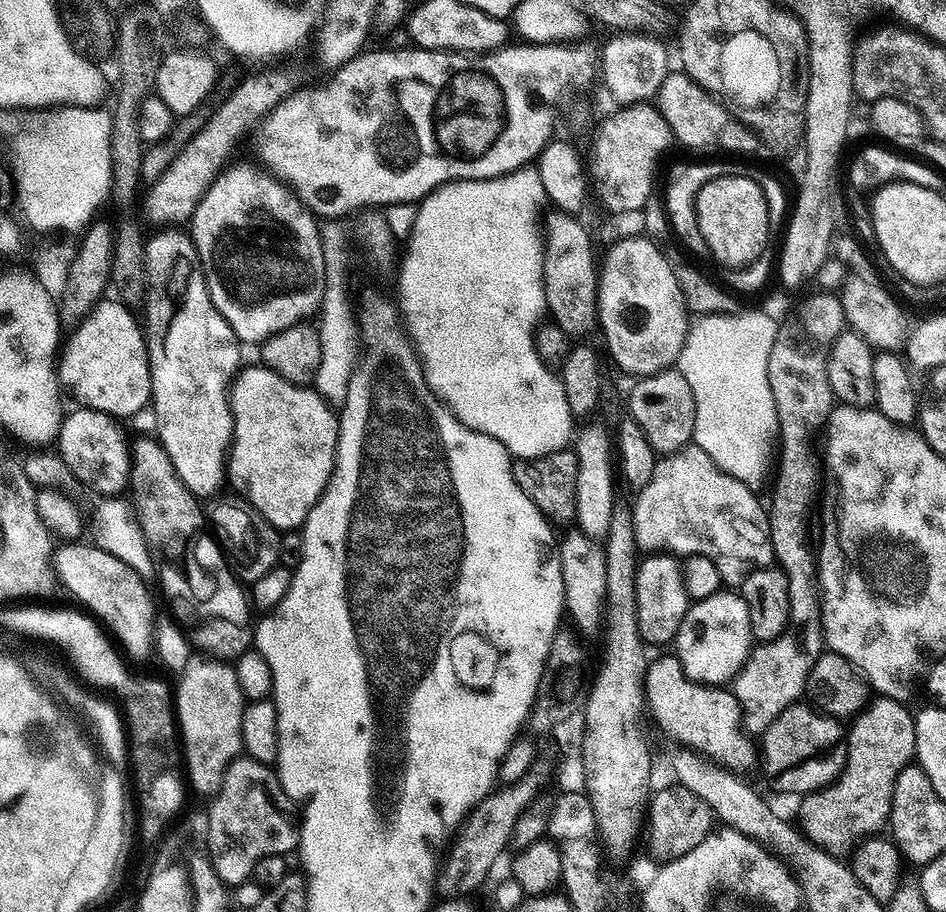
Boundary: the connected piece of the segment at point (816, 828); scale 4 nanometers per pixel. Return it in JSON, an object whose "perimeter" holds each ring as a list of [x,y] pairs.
{"perimeter":[[[873,699],[851,721],[852,729],[847,729],[847,752],[840,775],[828,787],[810,792],[799,801],[798,827],[824,852],[851,853],[861,841],[875,837],[879,833],[876,831],[888,824],[894,782],[916,755],[916,722],[913,713],[904,708],[898,700]]]}

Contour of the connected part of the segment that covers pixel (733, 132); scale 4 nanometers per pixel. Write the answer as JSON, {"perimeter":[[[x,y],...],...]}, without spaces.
{"perimeter":[[[682,70],[669,71],[666,82],[658,90],[654,98],[654,106],[666,118],[672,131],[672,139],[677,145],[685,144],[688,148],[725,148],[728,152],[752,152],[758,148],[758,137],[751,128],[731,115],[729,109],[712,93],[707,92],[698,82],[694,82]]]}

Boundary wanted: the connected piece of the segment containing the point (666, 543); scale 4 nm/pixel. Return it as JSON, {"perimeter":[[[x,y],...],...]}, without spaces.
{"perimeter":[[[687,446],[678,452],[657,459],[656,469],[644,488],[635,493],[632,510],[636,546],[644,554],[668,553],[677,558],[711,556],[721,561],[733,560],[757,568],[769,567],[776,555],[770,542],[770,526],[765,505],[755,496],[753,489],[736,476],[726,474],[706,454],[706,450]]]}

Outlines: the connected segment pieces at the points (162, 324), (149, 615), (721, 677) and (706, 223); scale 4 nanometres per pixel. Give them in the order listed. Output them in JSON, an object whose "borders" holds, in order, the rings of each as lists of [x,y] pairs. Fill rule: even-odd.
{"borders":[[[[160,230],[157,236],[150,236],[144,246],[144,257],[146,258],[146,274],[148,275],[148,299],[146,309],[148,308],[148,324],[146,320],[146,343],[148,345],[148,365],[150,366],[150,378],[152,379],[152,399],[150,401],[150,412],[156,415],[155,435],[160,441],[160,445],[166,450],[170,462],[174,462],[174,470],[178,478],[190,489],[198,498],[212,496],[219,490],[223,484],[226,484],[226,469],[229,463],[230,449],[233,443],[234,433],[236,431],[236,418],[234,415],[234,404],[230,399],[230,393],[234,388],[234,381],[241,371],[240,348],[241,341],[236,339],[234,330],[222,314],[214,306],[210,298],[208,289],[208,279],[204,277],[204,269],[200,262],[200,255],[194,246],[191,235],[184,230]]],[[[64,542],[55,549],[57,581],[78,603],[85,604],[80,606],[87,609],[111,633],[129,661],[151,657],[156,647],[158,619],[152,596],[144,585],[145,577],[106,549],[97,548],[95,543],[80,543]]],[[[721,590],[710,598],[689,603],[686,618],[678,626],[674,655],[682,662],[684,675],[694,682],[724,686],[736,679],[753,647],[750,610],[746,610],[743,596],[736,590]]],[[[724,176],[706,182],[698,191],[697,220],[711,259],[721,260],[722,265],[743,268],[763,257],[772,232],[767,214],[767,198],[758,180],[744,176]]]]}

